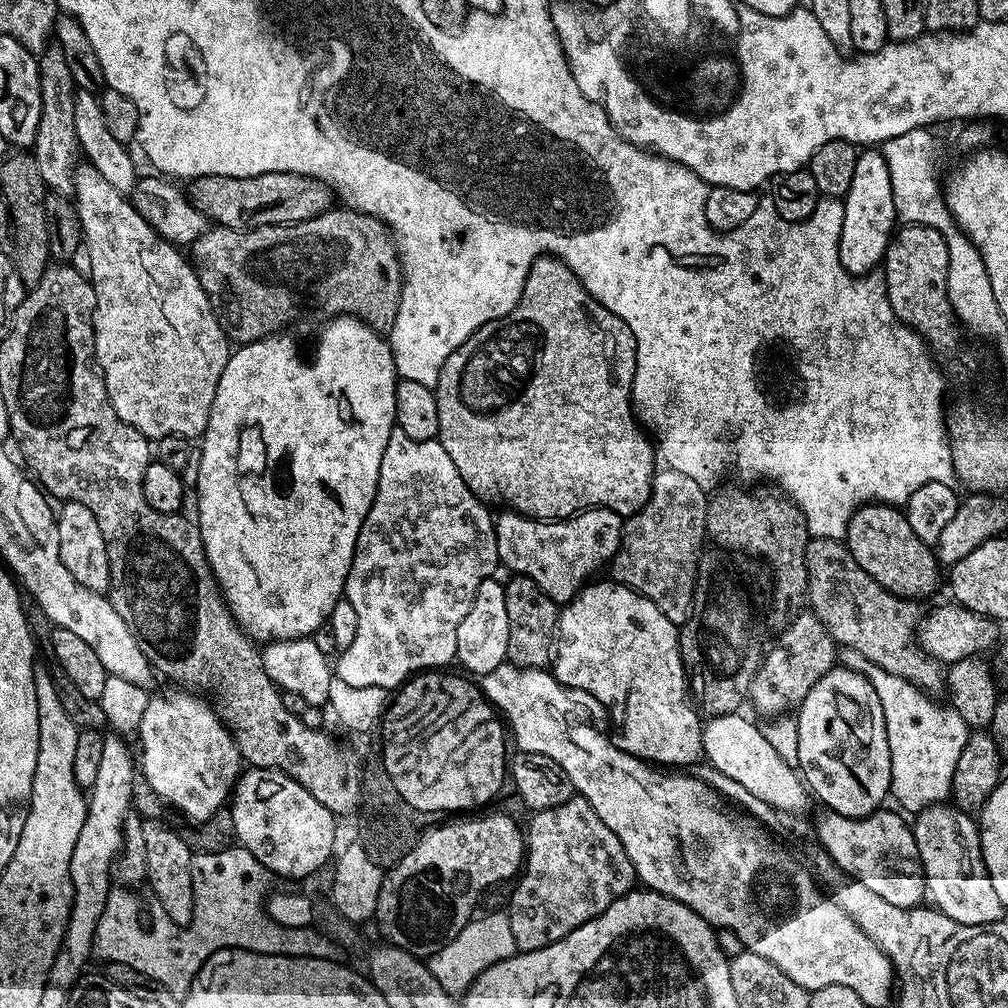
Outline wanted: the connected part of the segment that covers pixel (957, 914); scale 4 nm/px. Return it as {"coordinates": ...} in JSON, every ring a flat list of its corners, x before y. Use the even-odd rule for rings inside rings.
{"coordinates":[[944,802,929,804,924,811,920,812,914,820,916,833,916,845,918,846,919,861,924,870,924,883,927,895,932,896,931,903,939,912,954,918,954,922,963,924,999,924,1005,919,1006,909,994,890,994,882,988,877,988,871,982,858,980,849,980,829,977,821,972,820,967,811,955,806,949,806]]}

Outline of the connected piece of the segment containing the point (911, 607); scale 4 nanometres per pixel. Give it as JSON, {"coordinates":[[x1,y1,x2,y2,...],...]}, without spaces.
{"coordinates":[[815,538,809,539,806,546,806,570,808,571,808,591,806,593,806,600,809,604,811,611,815,612,820,621,828,628,829,635,836,641,837,645,843,646,844,644,848,648,853,648,858,655,861,656,861,661,876,665,877,669,881,672,889,672,894,674,898,678,906,678,914,686,918,686,923,692,929,694,936,694,936,691,943,689,946,684,946,672,942,667,941,661,926,658,926,653,918,639,918,629,922,624,922,612,920,616,920,608,915,599,905,598,903,596,896,596,895,593,890,590,886,590,878,582,874,582,874,578,870,578,870,574,866,574,866,570,862,570,862,566,858,566,858,562,854,562,854,558,850,554,847,543,839,540,818,540]]}

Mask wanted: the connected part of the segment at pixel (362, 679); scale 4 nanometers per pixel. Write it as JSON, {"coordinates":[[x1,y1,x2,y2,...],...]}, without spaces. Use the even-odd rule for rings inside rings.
{"coordinates":[[393,428,390,434,390,442,386,442,386,450,382,454,382,466,378,470,378,490,374,494,374,502,362,522,362,530,358,534,358,542,354,550,352,565,348,571,348,580,344,583,344,596,354,606,358,614,358,630,354,642,346,646,340,653,337,660,334,660,335,679,342,682,350,682,350,686,378,686,389,690,399,689,405,680,425,671,440,670,451,665,456,660,456,647,458,646,458,626,466,614,470,614,470,606,478,594,478,586,482,586,484,580,493,575,492,572,500,564,500,555,496,545,496,526,493,513,488,513,489,505,480,500,462,482,462,474,458,474,458,466,450,454,440,445,439,439,415,440,410,438,400,428]]}

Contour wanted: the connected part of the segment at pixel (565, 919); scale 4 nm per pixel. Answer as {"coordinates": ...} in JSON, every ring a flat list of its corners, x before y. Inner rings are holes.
{"coordinates":[[573,795,572,799,562,802,562,806,542,810,531,818,533,820,529,822,528,828,526,824,526,867,519,879,515,881,517,884,516,889,512,892,512,901,509,902,508,908,506,907,508,921,514,930,514,942,517,949,522,952,533,952,566,938,574,929,581,928,586,922,593,920,595,916,601,916,617,898,633,891,634,885,637,883,636,871,622,846,622,842,618,842,618,834,614,834,614,830,610,830,610,826,606,826,606,822,602,822,602,818,598,818,598,814,594,814,594,806,590,806,590,802,584,800,580,795]]}

